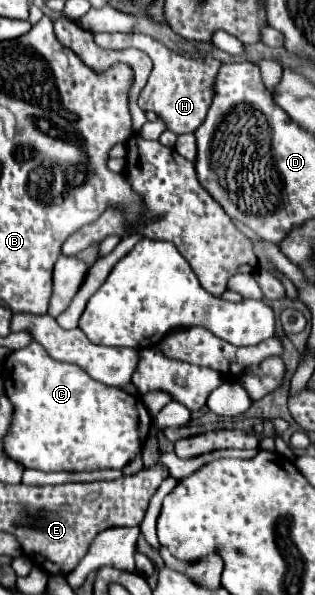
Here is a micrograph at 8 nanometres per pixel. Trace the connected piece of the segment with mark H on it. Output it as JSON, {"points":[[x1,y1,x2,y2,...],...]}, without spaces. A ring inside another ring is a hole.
{"points":[[121,32,121,34,95,34,95,42,101,44,101,48,139,48,149,58,153,60,153,69,147,86,141,90,139,104,145,112,155,112,165,126,175,132,175,134,185,134,185,132,195,132,209,110,211,102,211,88,213,80,217,76,217,70,221,66,219,60,205,56,205,58,187,58,183,54,177,54,169,50,165,44,159,40,153,40,147,34,137,34,137,32]]}

